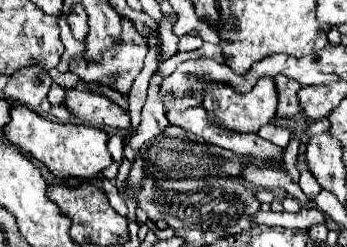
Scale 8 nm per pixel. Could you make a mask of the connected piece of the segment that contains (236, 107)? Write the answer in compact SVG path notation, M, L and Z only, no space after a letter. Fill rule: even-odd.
M270 76L260 78L256 82L256 86L246 94L240 94L238 90L234 90L232 86L226 86L224 82L212 82L212 80L208 82L208 80L202 80L202 78L198 78L198 82L202 82L204 92L206 92L204 102L202 102L204 108L214 114L212 116L214 122L220 122L228 130L234 130L234 132L258 132L276 114L278 90L276 90L274 78L270 78Z

